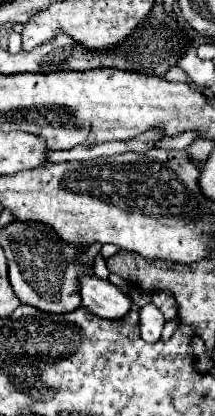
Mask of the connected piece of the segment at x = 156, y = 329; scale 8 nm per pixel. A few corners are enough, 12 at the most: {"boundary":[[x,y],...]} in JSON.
{"boundary":[[153,304],[139,308],[141,338],[157,342],[165,318]]}

